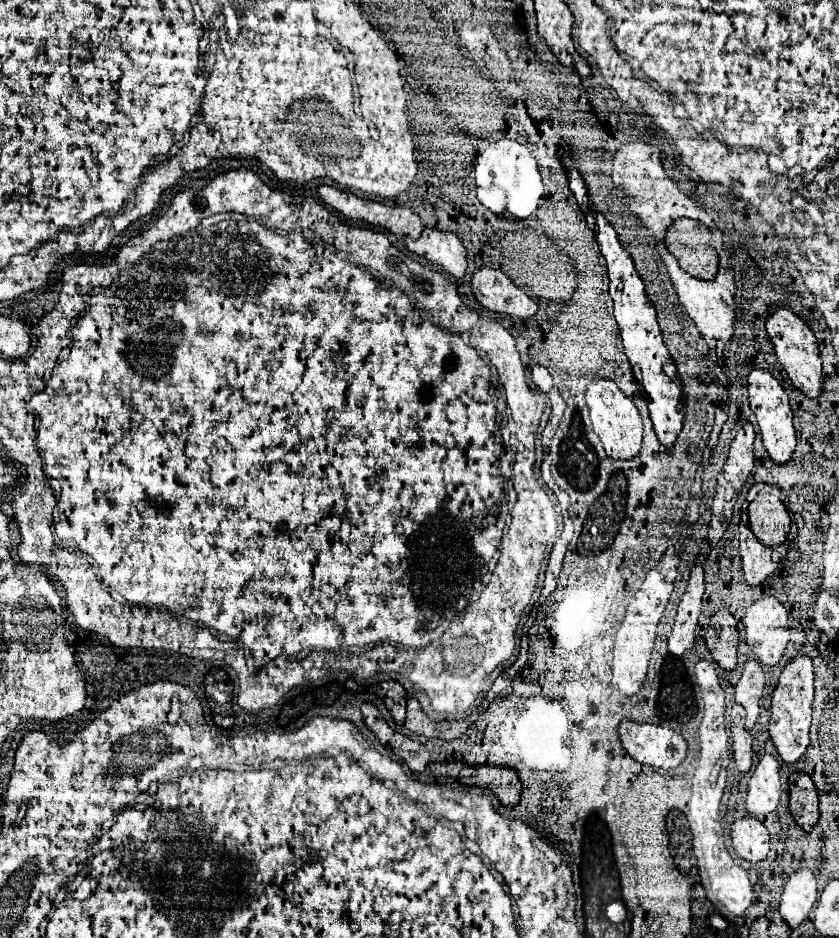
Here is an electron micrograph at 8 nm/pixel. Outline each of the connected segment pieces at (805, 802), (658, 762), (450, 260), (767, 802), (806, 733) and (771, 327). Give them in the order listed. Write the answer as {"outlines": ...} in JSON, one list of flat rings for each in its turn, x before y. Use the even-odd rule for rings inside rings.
{"outlines":[[[792,773,788,779,788,791,790,791,790,813,794,821,804,829,812,831,812,827,818,823,818,793,814,787,814,781,806,773]],[[622,719,616,731,626,753,638,763,672,769,680,767,690,753,696,757,696,763,700,763,697,752,688,751,687,741,682,739,682,735,666,725]],[[424,229,418,239,404,237,406,247,430,263,440,265,452,277,460,279,466,271,466,249,454,233]],[[766,753,758,759,758,765,748,781,746,811,754,817,764,817,776,809,780,801,780,775,778,761]],[[796,655,780,673,778,685,772,693,770,707,770,739,776,745,775,757,786,763,798,761,810,745,810,719,812,719,812,701,814,701,814,665,808,655]],[[780,307,780,309,768,311,766,333,768,333,770,341,774,343,776,357,780,361,780,365,784,367,784,371,788,373,792,385,796,389,800,389,806,397,818,397,822,391,822,363,818,357,818,341,816,341,814,333,810,331,810,327,792,311]]]}

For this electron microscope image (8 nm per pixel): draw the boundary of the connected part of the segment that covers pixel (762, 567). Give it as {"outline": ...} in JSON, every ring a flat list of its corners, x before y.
{"outline":[[740,523,740,557,742,557,742,569,744,579,750,585,762,583,770,573,776,571,778,563,772,561,772,547,762,545,754,533,750,533,746,523]]}

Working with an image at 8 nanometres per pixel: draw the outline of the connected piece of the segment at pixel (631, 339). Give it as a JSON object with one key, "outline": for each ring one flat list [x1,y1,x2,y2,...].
{"outline":[[562,157,562,163,564,163,566,171,568,171,570,191,574,193,574,197,578,201,578,207,586,215,588,227,594,231,594,237,596,237,598,247,600,247,600,253,606,259,609,293,614,302,614,316,620,329,624,353,630,359,630,365,632,367,638,365,640,371,642,371,642,389,644,389,644,393,648,397,652,425,654,425,656,435,662,441,662,445,670,447,674,443,674,439,678,437,678,433,682,429,682,421,684,421,684,415,678,411,678,405,682,401,682,383,680,383,680,377,676,373,676,367,668,367,672,363,672,359,670,359,670,353,668,353,668,349,666,349,666,345,664,345,664,341,660,337,660,325,656,321,656,311,654,311,648,295,644,293,644,283,640,275,638,275,638,271,636,271,636,265,634,265,632,257,624,251,622,243,618,241,616,231,606,221,606,217,596,211,596,207,594,207,594,203,592,203,592,199,588,195,588,189,586,189,584,181,582,181,578,169,576,169,574,159]]}

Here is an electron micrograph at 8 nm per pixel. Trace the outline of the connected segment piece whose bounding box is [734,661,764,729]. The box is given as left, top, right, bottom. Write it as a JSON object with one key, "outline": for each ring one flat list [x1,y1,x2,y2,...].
{"outline":[[746,661,742,677,736,683,736,703,740,703,746,709,746,727,752,729,754,721,758,717,758,701,762,697,764,681,762,681,762,669,756,661]]}

